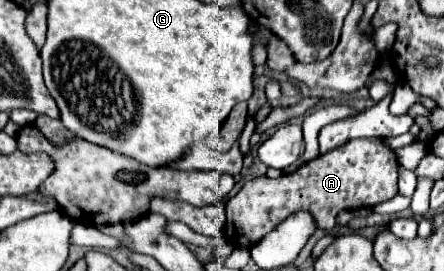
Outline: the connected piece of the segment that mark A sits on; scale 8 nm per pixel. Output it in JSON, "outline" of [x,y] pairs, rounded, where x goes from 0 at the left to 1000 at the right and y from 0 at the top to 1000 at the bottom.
{"outline":[[[788,513],[770,542],[716,572],[685,601],[658,638],[640,638],[626,661],[599,646],[572,653],[509,749],[509,845],[505,875],[523,911],[563,919],[595,867],[622,845],[626,823],[649,808],[658,786],[689,779],[707,801],[707,823],[725,852],[757,838],[766,779],[802,779],[815,764],[842,764],[860,742],[883,734],[896,712],[896,594],[887,557],[874,550],[860,513]]]}

